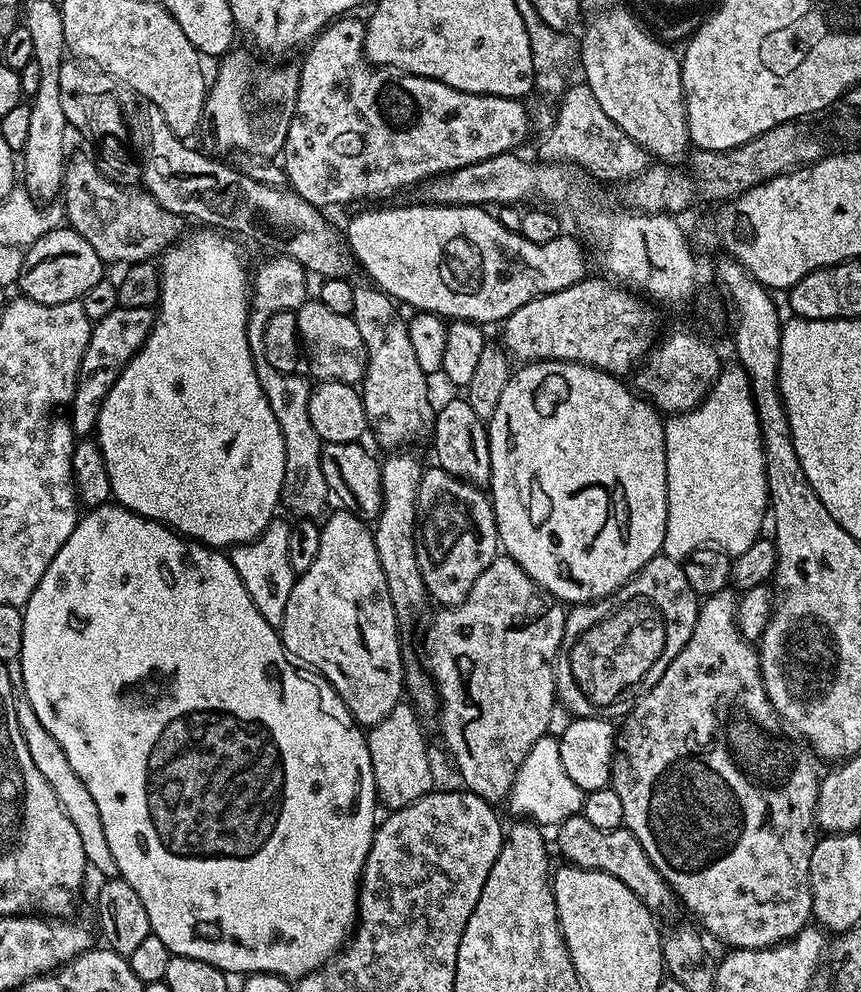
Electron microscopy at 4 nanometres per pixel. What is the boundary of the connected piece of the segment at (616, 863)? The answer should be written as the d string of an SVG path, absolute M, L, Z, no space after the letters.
M583 814L566 818L558 826L560 832L556 836L556 844L565 856L569 865L577 868L589 868L595 872L605 872L618 882L630 886L636 897L657 917L663 918L678 908L678 901L672 887L658 874L656 867L646 858L646 850L642 850L642 842L634 838L634 834L626 827L614 830L598 830L591 822L586 822Z

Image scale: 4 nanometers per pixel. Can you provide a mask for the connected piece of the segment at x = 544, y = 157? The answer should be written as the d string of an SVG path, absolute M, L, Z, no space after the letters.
M588 84L569 85L560 98L560 110L548 134L538 148L541 163L575 166L608 180L626 182L645 171L648 155L607 117Z

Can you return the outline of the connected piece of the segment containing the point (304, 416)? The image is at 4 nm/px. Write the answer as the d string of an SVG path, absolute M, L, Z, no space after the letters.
M276 254L262 268L254 272L250 284L250 307L248 310L248 341L250 354L254 358L254 366L258 374L258 382L266 394L266 402L270 402L270 410L274 410L274 418L278 418L278 426L284 431L284 481L280 491L283 507L289 508L300 518L316 518L323 510L324 503L330 500L330 491L326 477L322 472L322 441L310 422L310 394L313 385L307 384L300 374L285 374L274 370L270 362L266 362L266 346L264 345L264 327L274 314L285 310L295 310L309 299L309 273L294 258Z

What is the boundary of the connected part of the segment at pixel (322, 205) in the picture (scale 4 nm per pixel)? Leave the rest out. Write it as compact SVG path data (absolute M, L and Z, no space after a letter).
M348 14L343 18L337 18L311 41L307 49L308 57L304 64L299 65L300 89L298 90L298 102L294 106L294 118L290 122L290 130L286 134L286 142L282 153L282 167L287 183L291 191L297 192L306 202L321 210L329 210L335 204L352 204L355 200L372 200L375 196L392 196L403 188L419 185L422 180L429 180L432 176L444 176L464 166L470 166L479 160L485 160L491 156L497 156L503 152L513 151L528 136L528 112L523 108L519 99L511 96L483 96L482 94L470 94L462 90L454 90L437 80L431 80L425 76L415 76L409 72L402 72L399 68L385 68L373 66L364 56L364 30L365 21L355 20L355 15Z

